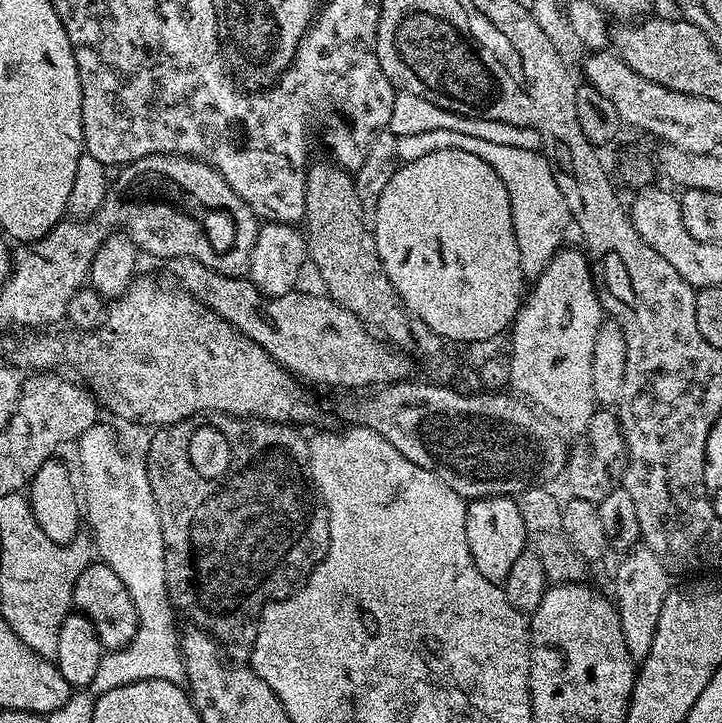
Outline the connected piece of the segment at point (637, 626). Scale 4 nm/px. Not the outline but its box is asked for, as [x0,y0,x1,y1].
[616,546,670,662]

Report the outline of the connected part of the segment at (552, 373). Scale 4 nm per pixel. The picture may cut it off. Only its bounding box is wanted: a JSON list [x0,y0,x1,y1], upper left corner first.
[508,248,606,434]

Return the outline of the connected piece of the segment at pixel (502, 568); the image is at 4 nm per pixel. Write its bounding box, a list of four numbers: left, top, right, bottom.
[466,496,526,585]

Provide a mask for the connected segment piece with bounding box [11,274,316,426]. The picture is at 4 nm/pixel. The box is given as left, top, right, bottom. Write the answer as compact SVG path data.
M144 274L137 275L136 279L128 285L127 290L107 305L108 317L102 322L102 326L98 326L92 332L73 331L71 333L73 336L68 336L65 340L60 336L44 336L48 334L25 335L28 336L25 340L20 340L13 346L11 363L20 370L56 370L59 369L56 368L59 364L65 364L66 367L73 368L77 372L75 375L83 381L88 391L103 407L105 404L114 415L121 416L124 420L137 420L140 424L152 424L151 426L177 424L180 420L189 420L191 416L209 412L222 412L225 416L239 416L254 420L272 420L276 424L296 426L304 426L307 420L315 418L316 404L312 401L311 394L307 392L309 389L297 377L283 368L274 358L270 358L270 354L266 354L266 350L262 350L262 346L258 346L256 342L246 338L246 334L242 334L234 326L230 326L230 322L223 320L218 313L209 310L205 304L200 303L187 292L173 288L163 288L158 281L151 280L150 277L144 276Z

